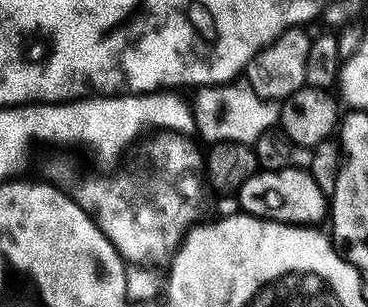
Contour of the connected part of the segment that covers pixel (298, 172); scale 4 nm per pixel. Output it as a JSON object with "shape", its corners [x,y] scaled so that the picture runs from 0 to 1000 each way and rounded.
{"shape":[[[777,544],[739,557],[707,550],[693,560],[644,625],[649,687],[701,713],[728,713],[745,726],[796,726],[804,733],[867,733],[894,700],[891,625],[851,590],[842,554],[818,544]]]}

